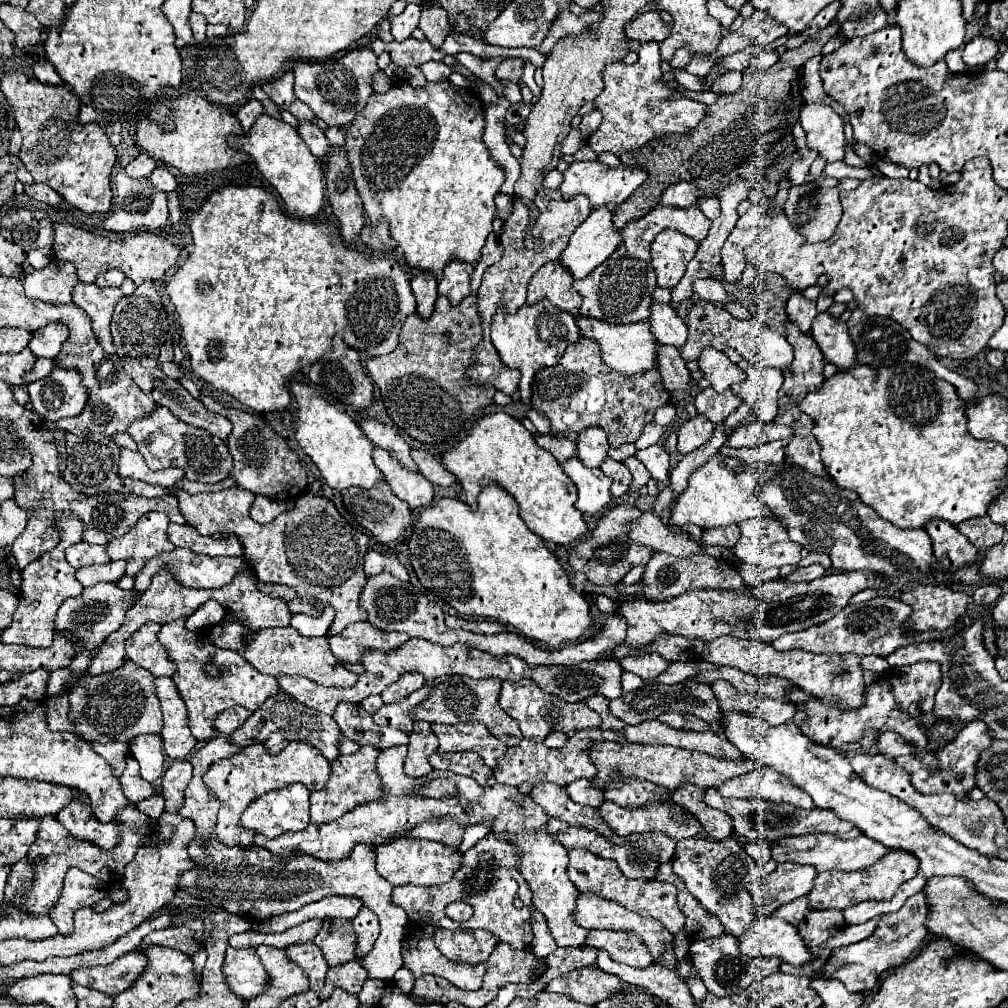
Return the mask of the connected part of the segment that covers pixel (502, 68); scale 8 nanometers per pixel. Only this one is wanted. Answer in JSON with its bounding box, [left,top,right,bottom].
[495,58,523,82]

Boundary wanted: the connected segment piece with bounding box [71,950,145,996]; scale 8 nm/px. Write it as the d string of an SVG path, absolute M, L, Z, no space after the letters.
M133 950L109 964L109 966L91 966L91 968L77 968L71 972L71 980L97 988L109 996L115 996L129 988L133 980L143 972L145 956L139 950Z

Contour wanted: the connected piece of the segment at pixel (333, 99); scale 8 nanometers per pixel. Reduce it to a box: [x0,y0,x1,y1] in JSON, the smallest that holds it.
[293,46,379,128]

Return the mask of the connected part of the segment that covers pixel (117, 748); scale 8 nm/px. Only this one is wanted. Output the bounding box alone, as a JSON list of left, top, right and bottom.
[91,742,129,776]

